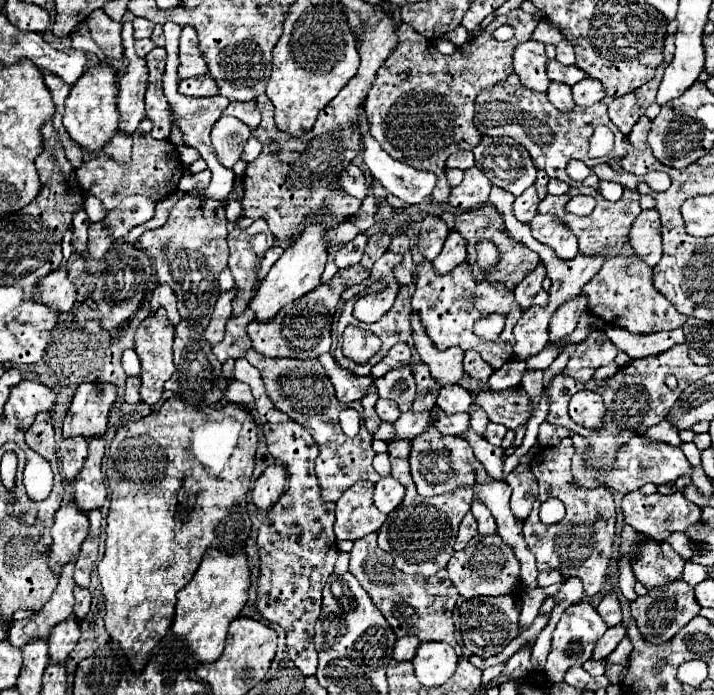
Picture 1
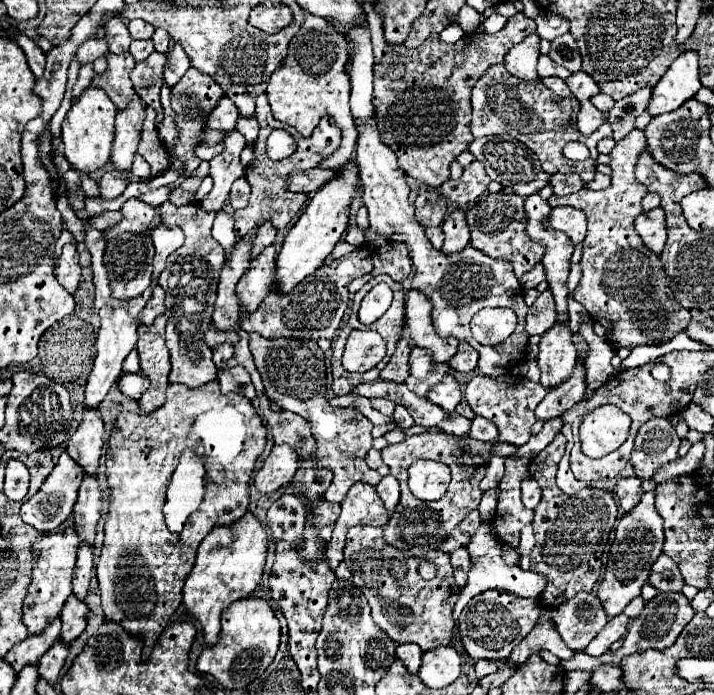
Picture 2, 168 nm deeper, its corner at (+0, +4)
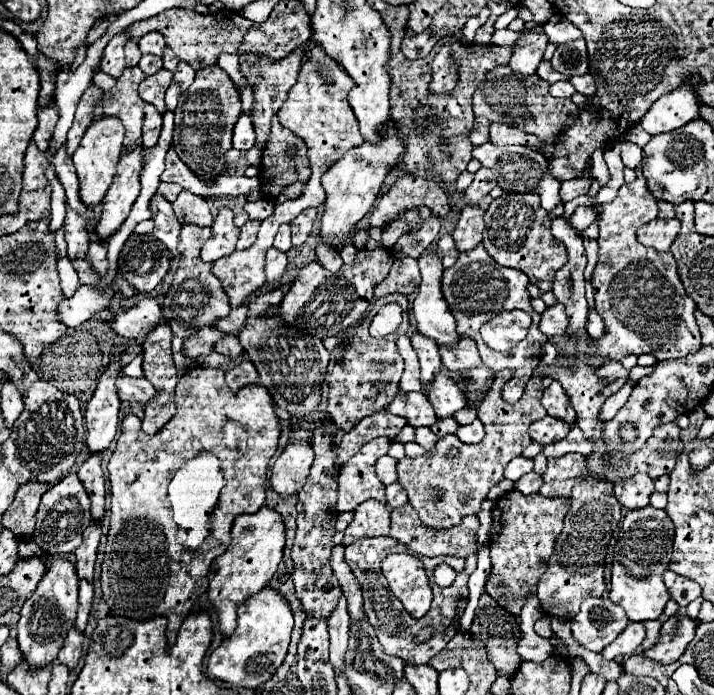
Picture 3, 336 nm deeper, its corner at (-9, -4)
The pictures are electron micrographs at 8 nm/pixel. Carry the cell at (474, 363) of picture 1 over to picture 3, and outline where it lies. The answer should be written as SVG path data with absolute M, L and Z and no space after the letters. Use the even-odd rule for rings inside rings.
M461 338L457 350L439 348L439 354L441 354L443 366L455 374L461 374L467 368L477 368L483 364L481 356L477 352L477 344L471 338Z

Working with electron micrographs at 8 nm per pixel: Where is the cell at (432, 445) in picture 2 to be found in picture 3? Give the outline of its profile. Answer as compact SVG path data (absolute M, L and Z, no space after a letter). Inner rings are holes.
M499 376L493 380L491 388L487 390L485 394L485 400L481 400L481 404L477 406L477 416L479 420L485 424L485 438L479 442L479 444L465 444L461 442L455 434L449 434L445 438L439 438L435 448L425 452L423 456L417 456L417 458L403 458L397 462L397 474L399 474L399 484L405 488L405 492L409 494L409 504L417 510L419 518L423 520L425 528L431 528L431 530L449 530L457 524L461 524L461 520L469 514L477 514L481 510L481 502L487 498L489 490L499 482L503 480L503 472L505 472L505 466L515 458L515 456L521 456L523 450L531 444L529 440L529 426L543 418L547 412L545 408L541 406L541 392L543 392L543 384L541 384L541 378L531 378L527 388L525 388L525 394L519 402L515 404L509 404L501 398L501 380ZM451 450L457 450L459 454L455 458L449 456ZM433 490L441 490L443 496L439 502L433 502Z

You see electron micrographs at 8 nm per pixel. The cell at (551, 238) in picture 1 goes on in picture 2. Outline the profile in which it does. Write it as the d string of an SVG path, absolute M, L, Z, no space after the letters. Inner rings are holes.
M558 206L548 216L548 226L566 232L574 244L582 242L586 236L586 216L582 210L572 206Z

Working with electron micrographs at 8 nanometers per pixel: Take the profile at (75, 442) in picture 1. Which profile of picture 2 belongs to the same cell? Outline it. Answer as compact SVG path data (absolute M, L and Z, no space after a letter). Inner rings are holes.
M62 452L60 460L56 462L54 470L50 472L50 476L44 480L42 488L28 500L22 504L22 510L20 510L20 516L26 524L34 526L38 532L54 532L58 530L72 514L72 508L76 504L76 496L78 496L78 488L84 480L84 470L72 462L72 458Z

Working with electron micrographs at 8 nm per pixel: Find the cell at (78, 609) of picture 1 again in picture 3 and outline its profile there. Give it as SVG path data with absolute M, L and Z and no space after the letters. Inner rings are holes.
M77 626L73 630L69 630L69 634L65 638L65 644L63 644L57 660L61 664L69 666L69 668L75 668L77 662L81 660L81 656L83 656L83 640L85 640L85 636L83 636L83 632L77 630Z

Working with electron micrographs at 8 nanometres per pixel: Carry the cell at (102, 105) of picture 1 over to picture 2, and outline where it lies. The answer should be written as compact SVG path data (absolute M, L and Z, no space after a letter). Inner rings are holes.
M88 88L68 110L64 124L62 124L62 142L64 142L64 156L70 162L72 170L90 174L100 170L110 160L112 140L114 140L114 118L118 110L112 100L106 96L104 90Z

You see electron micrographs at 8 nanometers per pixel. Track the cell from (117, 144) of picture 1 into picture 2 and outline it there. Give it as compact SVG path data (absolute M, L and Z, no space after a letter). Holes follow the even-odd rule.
M136 154L136 156L134 156L132 176L134 176L134 178L138 178L138 180L150 180L150 178L152 178L152 174L150 174L150 166L148 166L148 162L146 162L140 154Z

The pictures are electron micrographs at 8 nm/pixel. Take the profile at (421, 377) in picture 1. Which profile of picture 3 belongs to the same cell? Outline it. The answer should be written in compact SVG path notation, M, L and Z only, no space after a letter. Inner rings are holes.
M415 332L411 336L411 344L419 356L419 364L421 364L421 384L423 384L423 390L427 390L435 378L435 374L441 370L441 356L439 356L439 346L421 336L419 332Z

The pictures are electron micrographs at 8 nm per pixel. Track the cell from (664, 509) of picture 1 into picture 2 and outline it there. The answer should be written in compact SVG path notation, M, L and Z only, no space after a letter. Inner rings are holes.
M636 476L632 478L622 478L616 486L614 486L614 494L620 500L620 506L628 512L628 508L634 508L636 502L640 500L640 496L644 494L640 488L640 480Z

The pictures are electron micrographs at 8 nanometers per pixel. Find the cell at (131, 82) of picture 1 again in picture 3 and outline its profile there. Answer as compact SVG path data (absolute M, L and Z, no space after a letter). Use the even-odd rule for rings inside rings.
M137 146L131 150L123 150L121 154L121 160L117 164L117 174L103 198L103 214L97 224L97 234L101 238L109 238L123 224L135 198L139 196L143 150L145 146Z

